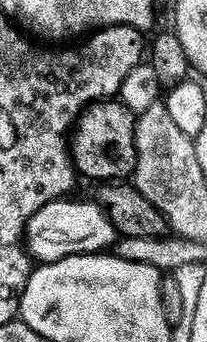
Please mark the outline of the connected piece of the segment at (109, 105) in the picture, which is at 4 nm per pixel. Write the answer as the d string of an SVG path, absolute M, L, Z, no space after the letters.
M115 98L91 103L76 117L70 132L72 166L81 176L95 181L124 181L129 178L136 164L134 129L136 115Z

